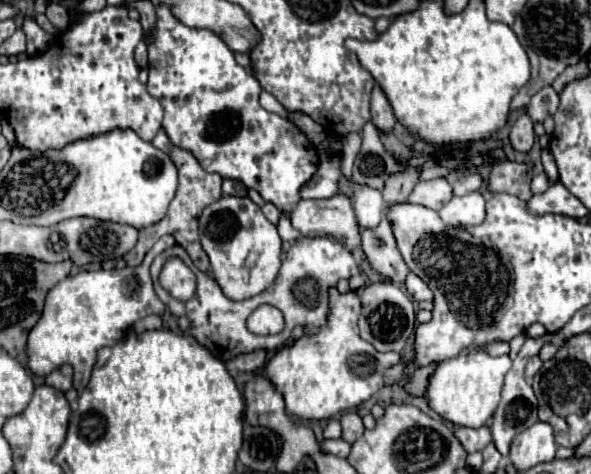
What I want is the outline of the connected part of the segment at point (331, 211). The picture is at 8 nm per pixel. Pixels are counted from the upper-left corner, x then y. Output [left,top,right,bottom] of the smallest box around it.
[290,193,360,241]

